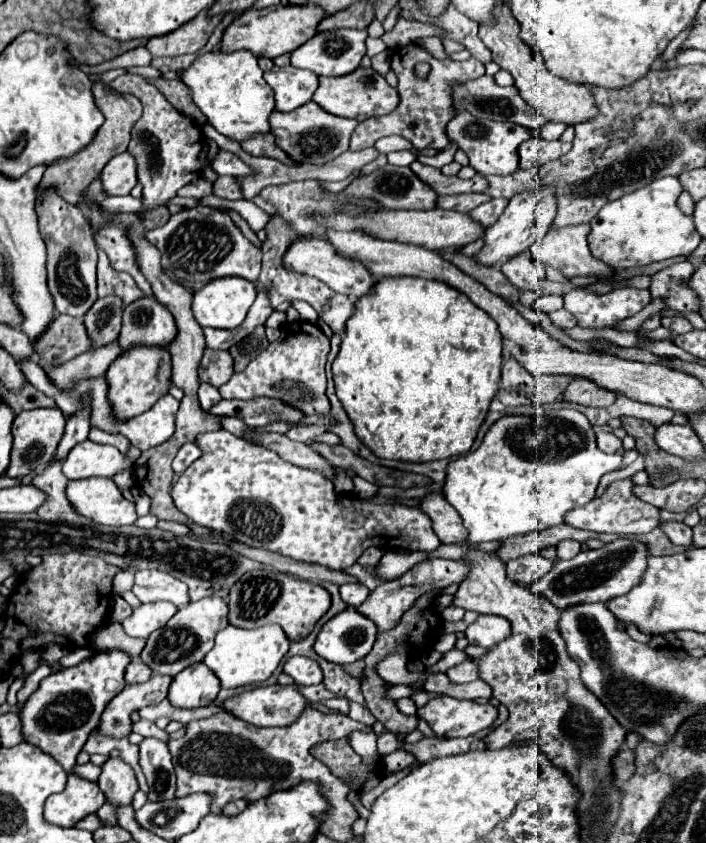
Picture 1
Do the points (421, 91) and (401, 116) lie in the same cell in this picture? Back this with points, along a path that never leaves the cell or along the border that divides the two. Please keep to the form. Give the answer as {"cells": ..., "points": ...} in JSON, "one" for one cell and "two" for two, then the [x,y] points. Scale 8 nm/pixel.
{"cells":"one","points":[[428,95],[413,112],[404,117]]}

